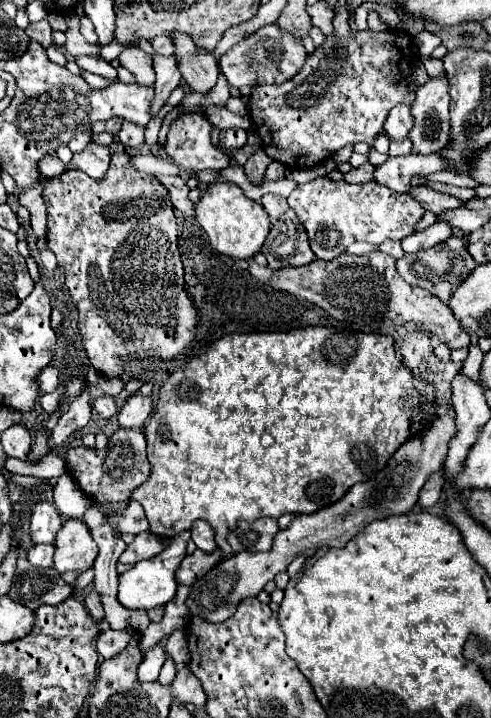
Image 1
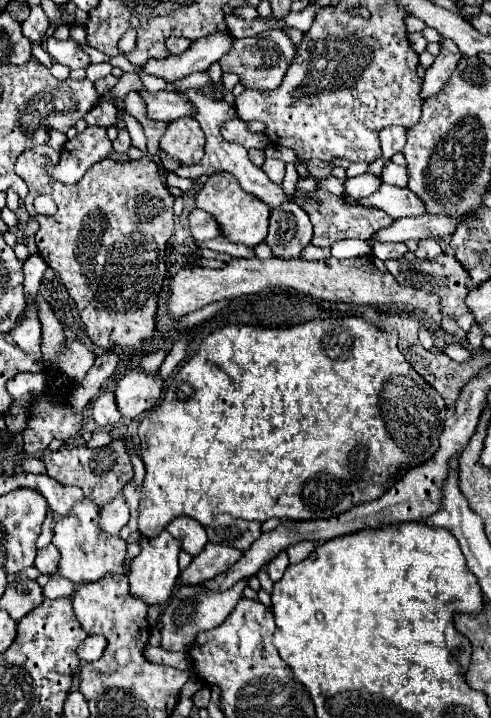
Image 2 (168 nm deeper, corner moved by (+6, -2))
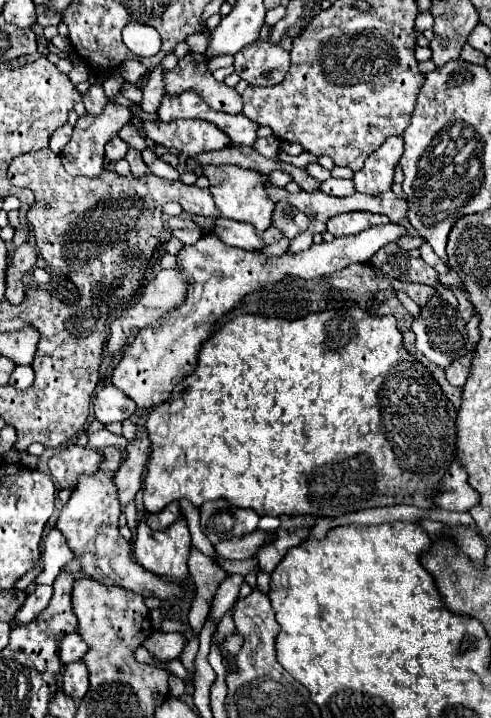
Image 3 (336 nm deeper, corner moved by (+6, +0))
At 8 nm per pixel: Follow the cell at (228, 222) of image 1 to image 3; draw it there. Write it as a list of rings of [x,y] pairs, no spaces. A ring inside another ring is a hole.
[[[205,166],[203,170],[211,182],[209,190],[213,194],[215,206],[221,212],[221,216],[237,220],[237,222],[253,224],[257,234],[263,234],[271,226],[271,214],[273,214],[275,204],[267,198],[265,190],[263,190],[267,176],[253,172],[253,170],[239,168],[239,166]]]

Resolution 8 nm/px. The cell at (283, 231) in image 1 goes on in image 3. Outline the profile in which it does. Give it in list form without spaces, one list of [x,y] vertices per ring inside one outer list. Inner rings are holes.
[[[281,202],[281,204],[275,206],[273,226],[279,228],[281,234],[283,234],[287,240],[293,240],[297,234],[301,234],[303,230],[307,230],[309,218],[307,218],[307,214],[303,214],[303,212],[297,210],[295,206],[289,206],[287,202]]]

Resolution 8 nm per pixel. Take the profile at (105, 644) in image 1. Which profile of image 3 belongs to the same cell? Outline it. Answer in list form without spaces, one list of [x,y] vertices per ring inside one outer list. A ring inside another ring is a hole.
[[[77,632],[67,634],[67,638],[63,638],[63,646],[61,646],[63,664],[83,660],[83,656],[87,654],[87,650],[89,650],[89,646],[83,642],[83,638]]]

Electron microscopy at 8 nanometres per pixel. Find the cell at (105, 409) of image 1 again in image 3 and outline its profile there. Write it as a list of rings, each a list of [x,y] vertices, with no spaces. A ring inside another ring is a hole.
[[[107,384],[99,388],[93,402],[93,410],[95,410],[95,418],[103,424],[123,422],[133,416],[135,402],[131,402],[125,394],[121,394],[119,388],[115,388],[113,384]]]

